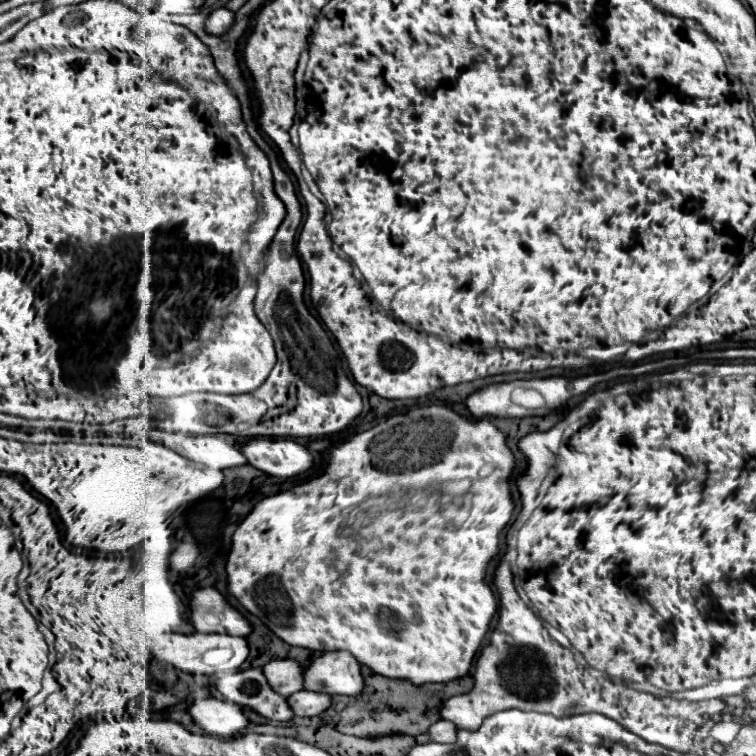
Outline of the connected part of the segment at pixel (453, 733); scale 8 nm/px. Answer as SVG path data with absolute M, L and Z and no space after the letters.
M438 720L430 730L430 738L436 742L454 742L458 736L458 728L448 720Z

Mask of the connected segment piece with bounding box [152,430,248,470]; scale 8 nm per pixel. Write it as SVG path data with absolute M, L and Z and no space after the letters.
M156 430L152 438L166 444L168 448L182 454L184 458L206 464L216 470L226 470L226 468L236 468L236 466L248 464L248 460L244 460L242 452L236 446L230 446L216 434L190 436L190 434L180 434L180 432Z

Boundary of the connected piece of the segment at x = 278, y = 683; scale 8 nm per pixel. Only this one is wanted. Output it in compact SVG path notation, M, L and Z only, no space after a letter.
M294 658L270 660L264 666L264 674L270 686L282 696L290 696L304 688L304 666Z

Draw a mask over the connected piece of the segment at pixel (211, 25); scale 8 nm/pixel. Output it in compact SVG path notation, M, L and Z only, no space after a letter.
M218 8L214 10L210 16L208 16L208 22L206 22L206 30L214 36L222 36L230 30L230 26L236 22L236 14L228 8Z

